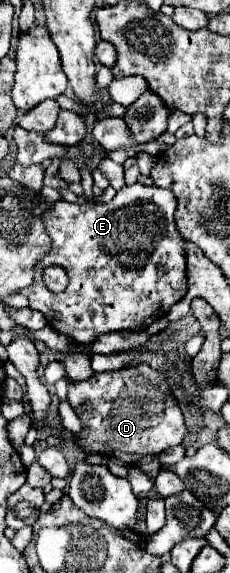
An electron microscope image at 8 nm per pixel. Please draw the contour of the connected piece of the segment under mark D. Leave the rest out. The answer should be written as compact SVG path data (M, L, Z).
M144 363L131 368L122 368L117 372L93 374L87 382L69 382L69 404L83 422L83 432L77 434L77 442L93 454L119 458L125 464L137 464L139 458L147 454L155 456L181 444L187 432L181 408L175 396L171 394L165 376Z

